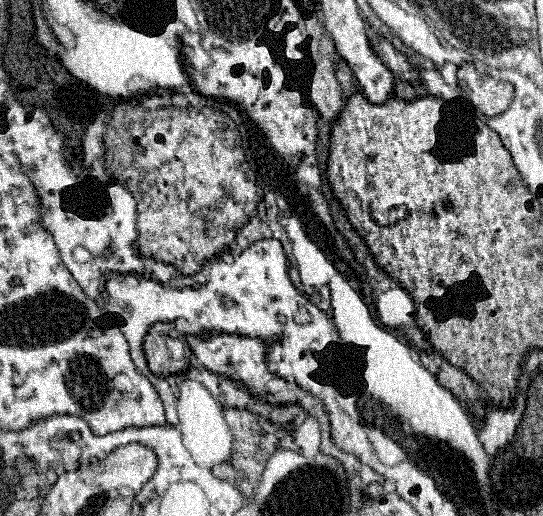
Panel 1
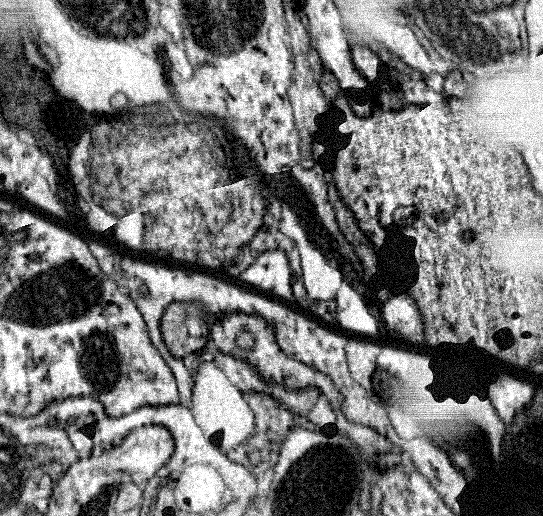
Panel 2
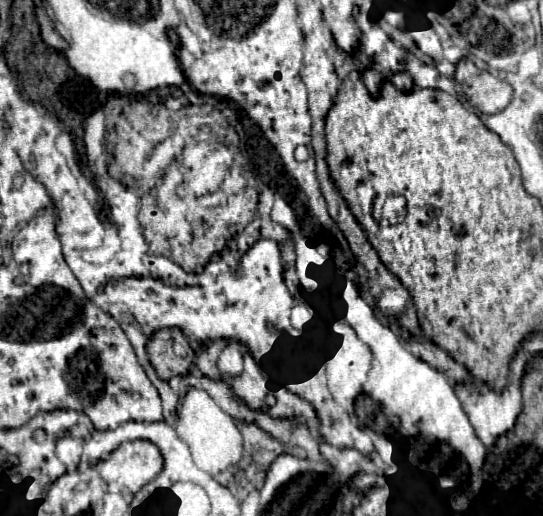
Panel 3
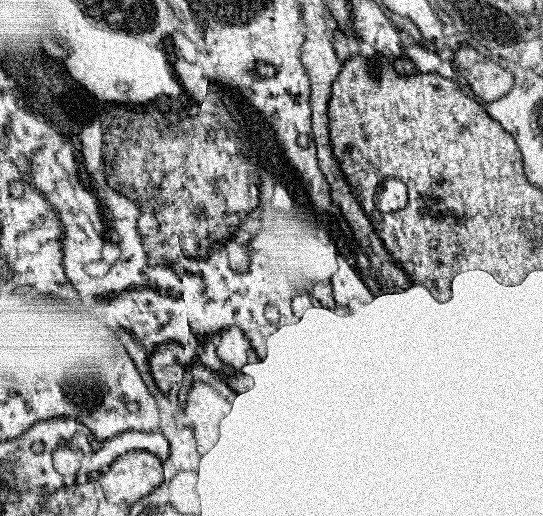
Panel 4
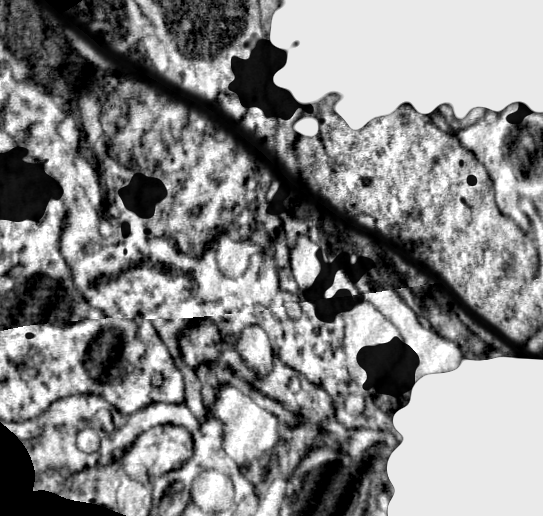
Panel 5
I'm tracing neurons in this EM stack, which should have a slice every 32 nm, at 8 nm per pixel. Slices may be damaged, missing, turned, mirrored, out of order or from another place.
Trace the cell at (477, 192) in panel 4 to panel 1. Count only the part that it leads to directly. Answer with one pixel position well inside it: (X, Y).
(435, 195)

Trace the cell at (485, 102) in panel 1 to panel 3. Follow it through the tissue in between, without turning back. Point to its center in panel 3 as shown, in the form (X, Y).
(491, 96)

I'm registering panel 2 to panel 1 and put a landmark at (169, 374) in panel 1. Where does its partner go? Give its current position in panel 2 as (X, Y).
(184, 353)

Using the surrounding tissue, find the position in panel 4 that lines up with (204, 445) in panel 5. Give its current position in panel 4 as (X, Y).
(182, 448)

